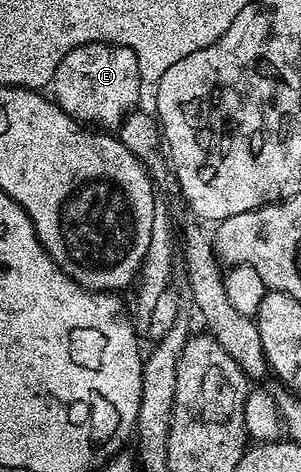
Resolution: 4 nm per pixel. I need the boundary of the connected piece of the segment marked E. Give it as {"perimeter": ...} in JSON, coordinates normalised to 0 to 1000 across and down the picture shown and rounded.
{"perimeter":[[[286,93],[216,114],[163,186],[183,193],[176,210],[196,229],[266,263],[329,275],[382,275],[458,222],[449,218],[462,212],[462,184],[478,178],[442,106],[405,102],[399,93]]]}

